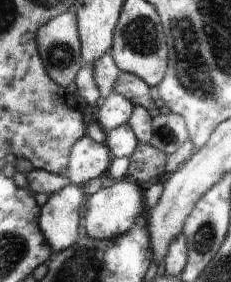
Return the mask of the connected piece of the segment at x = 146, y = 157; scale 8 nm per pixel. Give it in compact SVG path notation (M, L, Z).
M149 142L139 143L129 158L128 174L136 182L149 184L154 180L162 180L166 175L165 166L168 155L155 148Z

